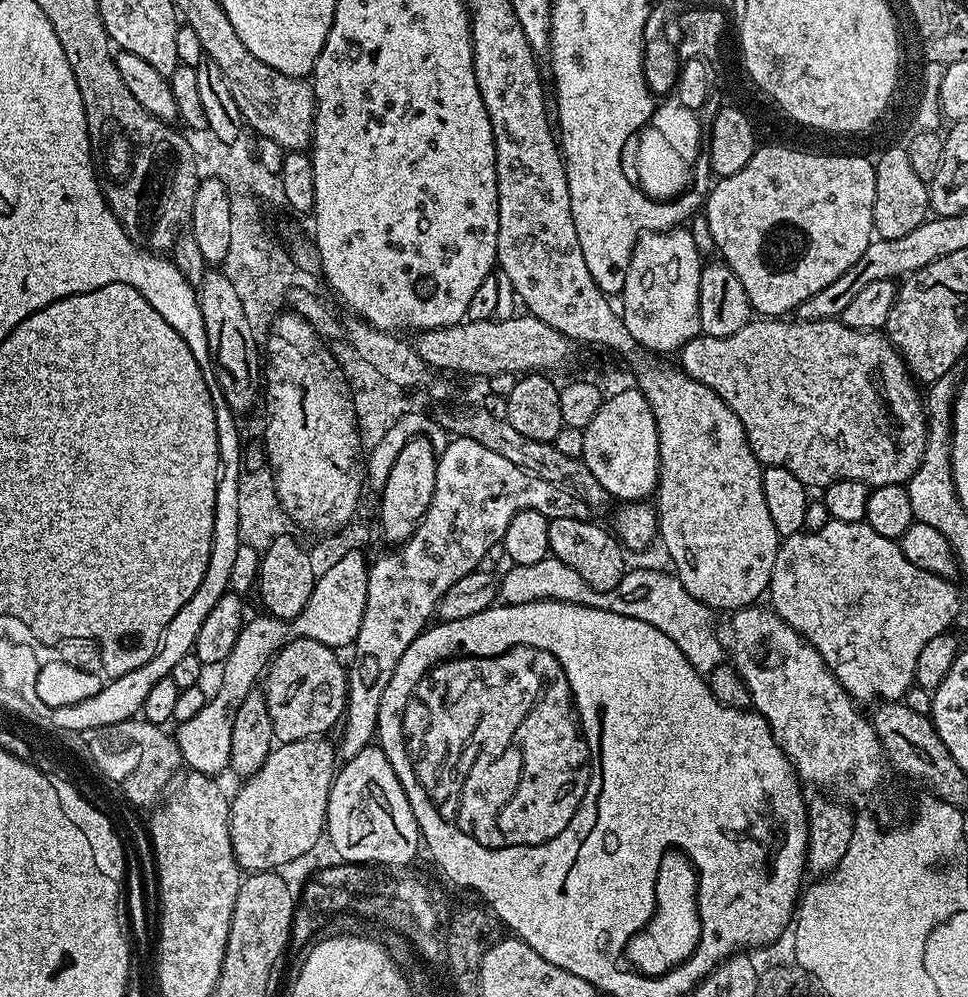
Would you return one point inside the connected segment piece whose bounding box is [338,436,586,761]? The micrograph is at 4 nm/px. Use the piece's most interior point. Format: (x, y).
(476, 492)

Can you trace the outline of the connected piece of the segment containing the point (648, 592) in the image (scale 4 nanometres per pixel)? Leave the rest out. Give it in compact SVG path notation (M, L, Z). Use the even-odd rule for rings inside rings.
M555 558L527 566L511 565L509 569L508 573L501 575L498 586L499 597L507 604L560 600L563 604L585 604L598 610L622 614L626 618L638 618L638 622L646 622L662 630L662 634L666 634L666 638L670 638L670 642L674 642L674 646L686 654L690 666L694 666L697 672L706 674L725 663L726 648L720 645L716 637L716 624L712 621L713 609L694 599L671 571L655 572L654 569L633 567L625 571L622 582L618 582L614 590L603 592L577 580L574 570L570 570L566 562Z

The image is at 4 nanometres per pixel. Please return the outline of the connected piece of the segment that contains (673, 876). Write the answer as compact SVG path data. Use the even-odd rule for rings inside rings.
M670 850L660 859L655 876L655 910L651 919L625 945L625 959L644 976L664 976L674 966L688 960L700 936L696 870L684 853Z

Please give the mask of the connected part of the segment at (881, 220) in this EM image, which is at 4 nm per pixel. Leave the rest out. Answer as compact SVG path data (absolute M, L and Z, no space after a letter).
M887 148L877 155L875 168L875 198L873 233L882 240L902 238L927 219L930 205L927 183L918 177L910 164L907 150Z

